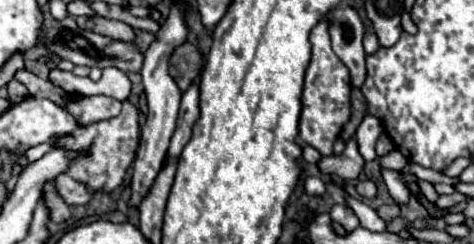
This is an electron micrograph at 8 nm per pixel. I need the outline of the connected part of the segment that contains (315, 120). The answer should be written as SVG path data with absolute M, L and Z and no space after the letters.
M321 19L309 35L311 41L311 63L305 73L305 87L301 95L301 117L299 117L299 137L315 147L321 155L333 155L333 143L339 137L343 125L349 121L349 95L351 79L349 69L331 49L329 21Z

